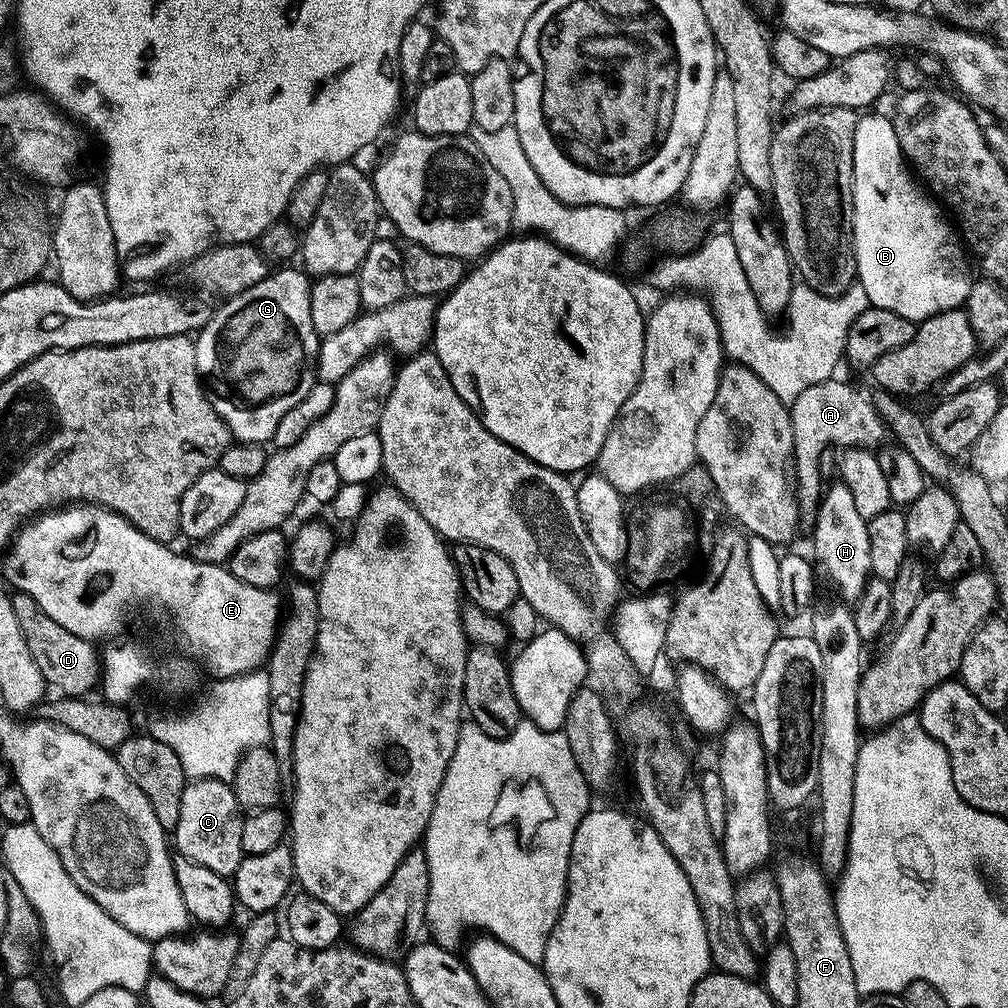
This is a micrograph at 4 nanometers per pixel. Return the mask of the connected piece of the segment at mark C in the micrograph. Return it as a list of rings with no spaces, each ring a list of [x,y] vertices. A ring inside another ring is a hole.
[[[193,779],[185,783],[182,794],[182,814],[174,829],[174,848],[187,860],[214,870],[214,874],[235,876],[245,854],[242,850],[242,822],[244,816],[231,783],[215,779]],[[176,836],[176,840],[175,840]]]

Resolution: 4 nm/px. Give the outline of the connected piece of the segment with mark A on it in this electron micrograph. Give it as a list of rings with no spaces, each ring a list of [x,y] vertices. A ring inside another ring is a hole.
[[[840,378],[823,380],[802,390],[798,398],[790,402],[793,426],[794,480],[798,484],[808,476],[812,480],[812,460],[822,460],[828,443],[844,447],[863,447],[869,450],[879,447],[886,436],[886,424],[871,399],[854,387],[843,384]]]

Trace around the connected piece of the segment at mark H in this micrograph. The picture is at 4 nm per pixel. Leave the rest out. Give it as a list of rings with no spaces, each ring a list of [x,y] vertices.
[[[842,482],[835,483],[829,483],[819,497],[820,509],[816,512],[816,525],[812,528],[812,544],[816,547],[814,560],[819,571],[823,575],[825,572],[832,579],[833,586],[840,591],[839,599],[855,602],[872,576],[868,521],[858,514],[849,488]]]

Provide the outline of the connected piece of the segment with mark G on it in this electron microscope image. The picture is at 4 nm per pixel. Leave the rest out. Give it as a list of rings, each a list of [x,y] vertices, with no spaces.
[[[284,266],[281,272],[273,271],[258,286],[242,290],[242,294],[229,296],[221,308],[213,311],[206,326],[195,337],[196,369],[208,393],[210,406],[232,431],[233,441],[242,444],[267,445],[272,439],[278,422],[318,382],[316,359],[320,353],[322,337],[314,330],[310,320],[310,276],[296,266]]]

